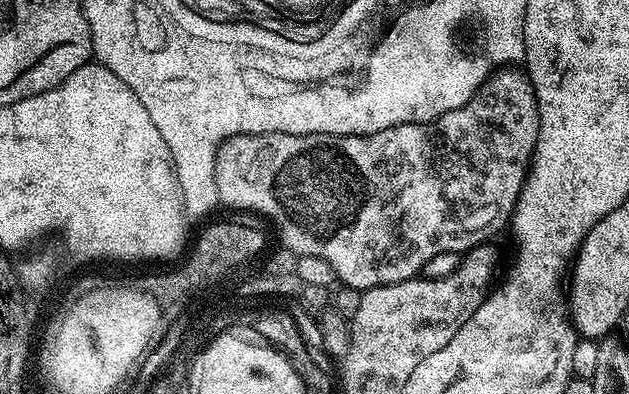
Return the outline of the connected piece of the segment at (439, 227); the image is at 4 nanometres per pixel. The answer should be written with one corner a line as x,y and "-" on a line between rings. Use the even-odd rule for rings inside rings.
503,66
498,70
492,71
486,82
483,83
483,85
479,87
479,90
473,94
473,98
469,98
469,102
465,102
465,106
457,106
457,110
449,110
445,114
441,114
441,118
431,120
427,124
402,124
401,126
393,126
389,130
381,130
377,134
369,134
368,136
330,136
329,134
277,134
276,132
253,134
252,136
229,136
226,140
223,141
222,144
219,145
219,148
215,152
215,185
217,186
217,194
219,195
220,201
227,203
229,207
234,205
244,205
247,208
248,213
255,214
255,212
260,212
260,214
263,215
265,219
272,220
272,222
275,223
276,230
279,231
280,238
283,239
284,246
287,247
289,251
295,252
294,255
296,257
312,256
313,258
325,258
325,262
329,262
329,266
333,266
333,270
335,271
335,279
340,285
349,288
357,288
360,290
366,290
368,288
380,288
386,284
400,284
406,280
416,279
416,277
420,275
422,267
425,266
425,262
433,258
435,254
445,254
446,252
456,252
458,254
462,254
464,252
468,252
470,248
477,247
478,244
490,241
492,239
491,235
493,235
495,232
495,228
491,224
497,223
498,220
506,221
508,217
510,217
511,213
515,211
515,203
517,202
517,198
523,189
523,180
525,177
527,177
527,170
531,166
531,155
535,149
538,133
539,107
537,106
535,91
531,85
531,77
527,75
526,71
524,71
522,67
-
351,186
355,186
355,190
361,190
361,188
375,188
375,192
371,194
371,198
365,202
365,204
373,204
373,206
367,206
367,208
363,210
363,214
361,214
359,222
355,222
355,224
351,224
351,216
355,216
355,214
351,212
351,208
357,208
357,204
361,204
361,192
357,192
357,196
355,196
355,190
351,190
-
331,206
351,206
351,208
349,208
349,210
345,210
345,212
335,212
335,214
345,214
345,218
349,220
349,226
345,226
345,220
343,220
343,216
335,216
335,220
331,220
-
373,212
377,212
377,220
379,220
379,228
375,228
375,234
373,234
373,230
363,230
365,226
369,226
369,218
373,216
-
359,232
361,232
361,240
363,240
363,238
365,238
365,240
369,240
369,238
373,240
373,238
375,238
375,242
361,242
361,244
351,244
351,240
349,240
349,238
353,238
353,242
357,242
357,240
359,240

